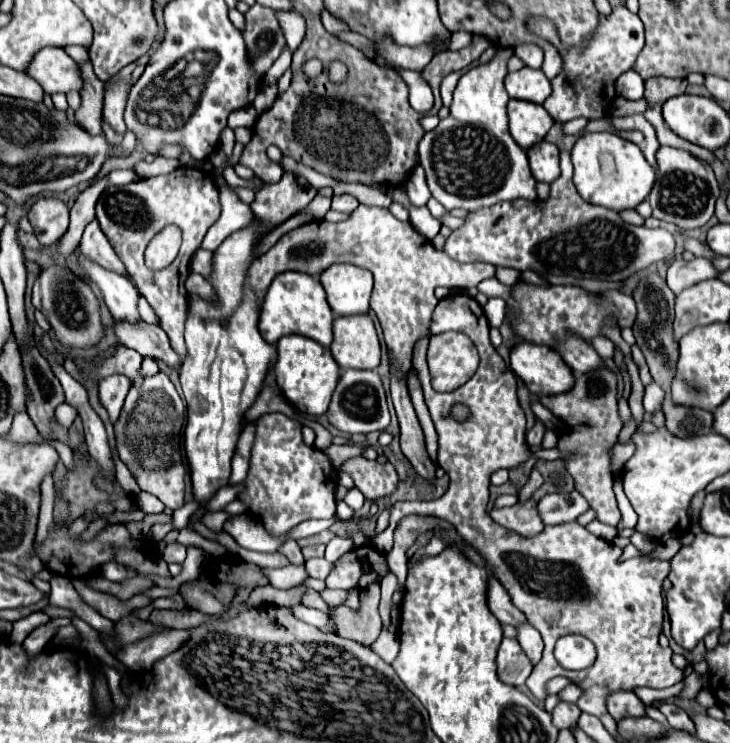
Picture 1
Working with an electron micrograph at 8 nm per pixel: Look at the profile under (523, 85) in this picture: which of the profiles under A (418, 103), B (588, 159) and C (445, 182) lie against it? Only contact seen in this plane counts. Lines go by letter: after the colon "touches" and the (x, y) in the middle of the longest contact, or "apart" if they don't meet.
A: apart
B: apart
C: touches (505, 87)

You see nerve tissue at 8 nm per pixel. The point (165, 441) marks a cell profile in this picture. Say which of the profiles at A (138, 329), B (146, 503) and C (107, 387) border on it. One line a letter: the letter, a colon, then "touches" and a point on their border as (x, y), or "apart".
A: touches (132, 348)
B: touches (155, 497)
C: touches (127, 392)

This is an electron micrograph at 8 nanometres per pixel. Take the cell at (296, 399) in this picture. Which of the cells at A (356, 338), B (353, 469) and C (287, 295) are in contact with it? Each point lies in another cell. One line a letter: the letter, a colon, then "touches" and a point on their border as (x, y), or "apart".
A: touches (334, 359)
B: apart
C: touches (303, 335)

